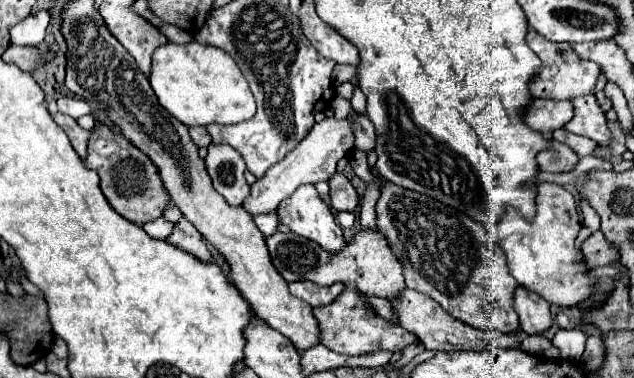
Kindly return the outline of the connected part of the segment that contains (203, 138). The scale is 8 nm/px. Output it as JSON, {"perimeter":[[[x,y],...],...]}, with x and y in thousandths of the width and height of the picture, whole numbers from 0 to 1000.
{"perimeter":[[[301,336],[298,357],[301,357],[301,368],[304,368],[304,378],[311,389],[326,389],[333,378],[333,362],[330,362],[330,352],[326,352],[323,336]]]}

